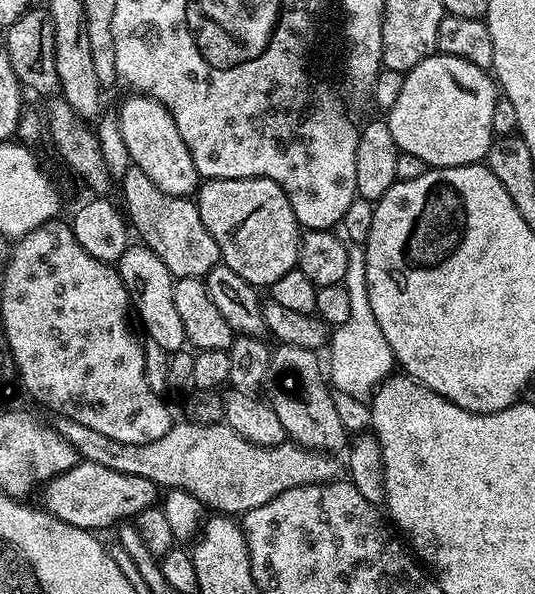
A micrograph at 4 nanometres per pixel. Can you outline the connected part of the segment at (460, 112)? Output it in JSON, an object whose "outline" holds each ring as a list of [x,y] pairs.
{"outline":[[[435,51],[431,57],[423,59],[422,62],[416,67],[412,67],[409,73],[406,74],[404,87],[400,87],[400,95],[396,98],[396,103],[392,103],[392,107],[385,114],[384,120],[386,126],[392,131],[392,139],[396,139],[399,150],[408,155],[416,155],[419,159],[424,159],[427,167],[447,169],[448,167],[460,167],[461,165],[477,165],[485,162],[486,152],[490,150],[490,145],[494,142],[496,136],[494,128],[492,127],[492,111],[496,111],[496,99],[498,96],[500,96],[500,93],[496,88],[495,78],[487,70],[476,67],[471,61],[463,57]]]}

